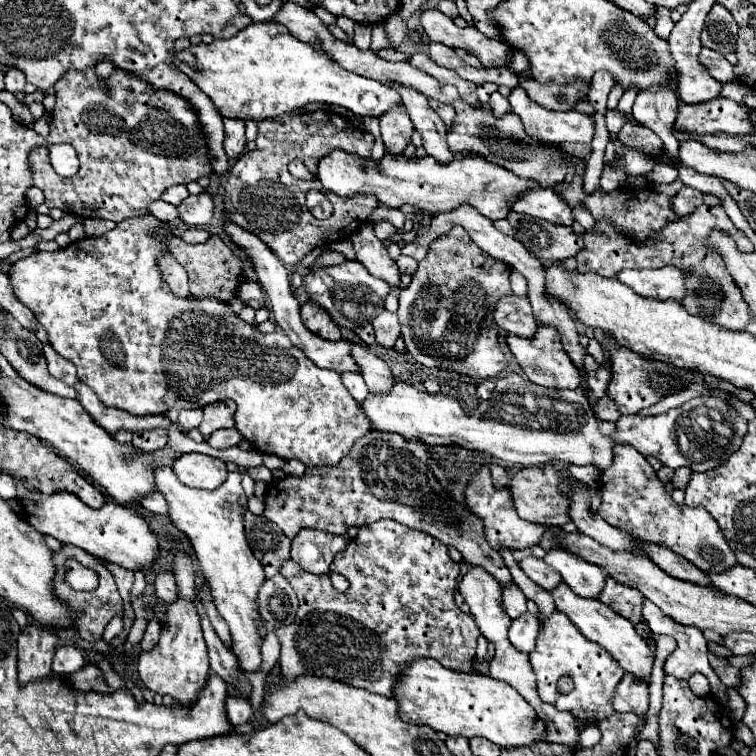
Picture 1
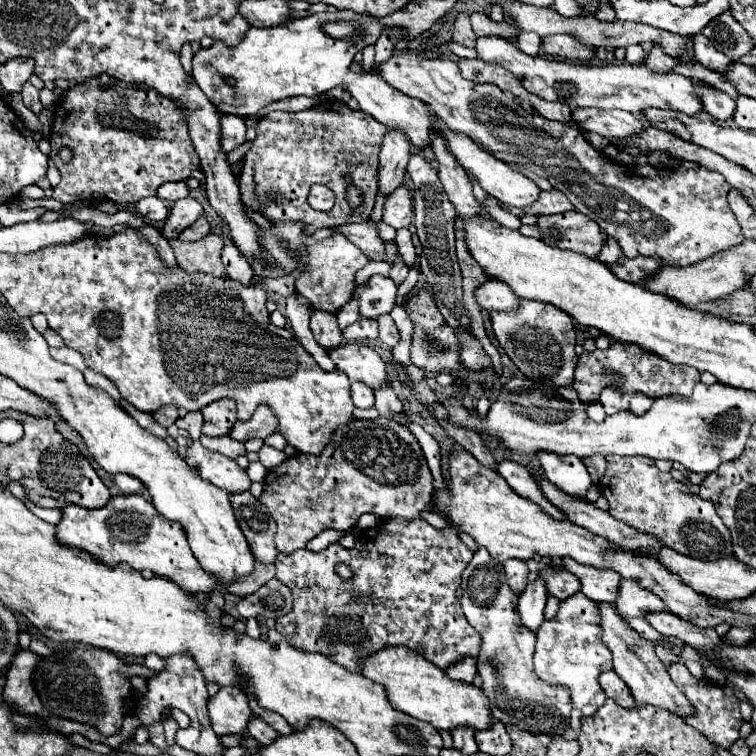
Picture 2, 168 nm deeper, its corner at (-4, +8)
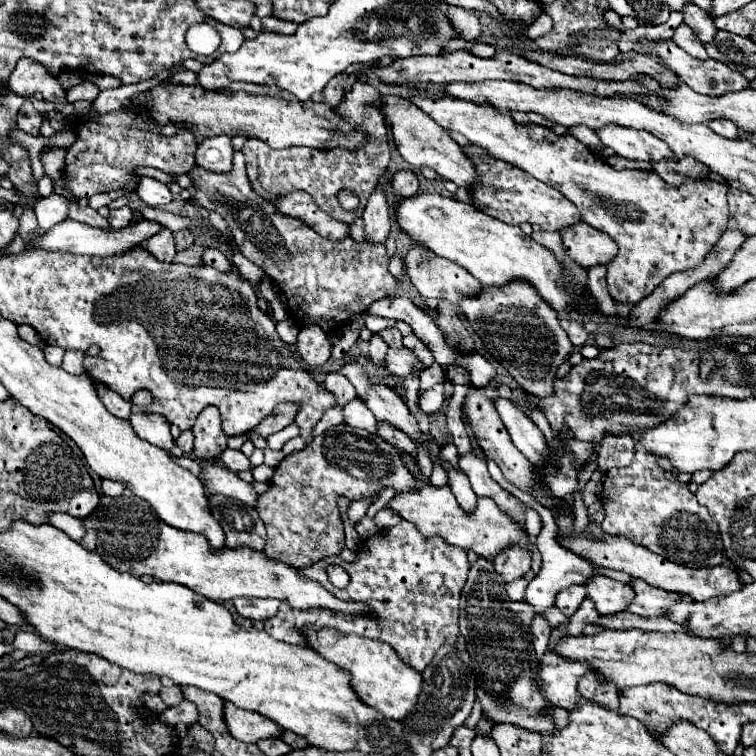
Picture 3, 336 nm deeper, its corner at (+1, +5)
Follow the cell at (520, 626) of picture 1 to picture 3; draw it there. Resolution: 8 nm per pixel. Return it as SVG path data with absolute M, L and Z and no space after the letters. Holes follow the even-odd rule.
M487 460L487 467L493 480L513 496L522 499L528 507L532 507L532 509L540 515L542 523L544 523L544 527L542 527L542 531L540 531L540 535L538 535L538 541L536 541L536 545L538 545L538 549L540 549L540 553L542 553L542 569L540 569L540 573L530 581L530 585L528 585L528 589L526 589L526 597L524 597L524 601L530 603L536 613L542 613L542 611L546 611L548 607L554 605L554 599L556 599L556 595L558 595L560 589L570 587L570 585L584 585L584 583L588 583L588 581L596 575L596 571L592 569L592 565L590 565L588 561L582 561L578 555L568 553L566 549L562 549L562 547L558 545L558 541L556 541L556 531L558 531L558 527L556 527L556 523L554 523L554 515L550 513L550 509L546 509L540 501L536 501L530 494L520 490L515 485L505 480L502 472L494 461Z

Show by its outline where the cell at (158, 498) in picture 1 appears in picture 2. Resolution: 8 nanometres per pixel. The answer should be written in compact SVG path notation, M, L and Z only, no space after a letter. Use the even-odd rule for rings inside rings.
M115 474L115 482L117 482L117 486L121 488L123 494L143 494L145 498L149 496L147 486L145 486L139 478L135 478L135 476L129 476L129 474Z

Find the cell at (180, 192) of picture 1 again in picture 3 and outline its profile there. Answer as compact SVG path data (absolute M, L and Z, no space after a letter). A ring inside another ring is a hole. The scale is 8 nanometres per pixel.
M140 177L134 191L150 207L162 207L162 205L168 205L172 201L170 189L152 177Z

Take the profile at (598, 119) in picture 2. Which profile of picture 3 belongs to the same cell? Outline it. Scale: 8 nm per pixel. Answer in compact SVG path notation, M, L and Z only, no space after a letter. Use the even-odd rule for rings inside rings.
M610 125L610 129L602 129L598 137L606 147L612 147L620 157L630 161L656 163L662 159L674 159L668 145L646 131L618 129L618 125Z

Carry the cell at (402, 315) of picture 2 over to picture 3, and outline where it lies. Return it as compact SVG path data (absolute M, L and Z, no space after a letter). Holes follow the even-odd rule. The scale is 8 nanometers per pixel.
M404 337L404 347L408 347L408 349L414 351L414 355L422 361L422 369L428 369L428 367L434 363L432 353L428 351L428 347L426 347L418 337L416 337L416 339L406 339L406 337Z

